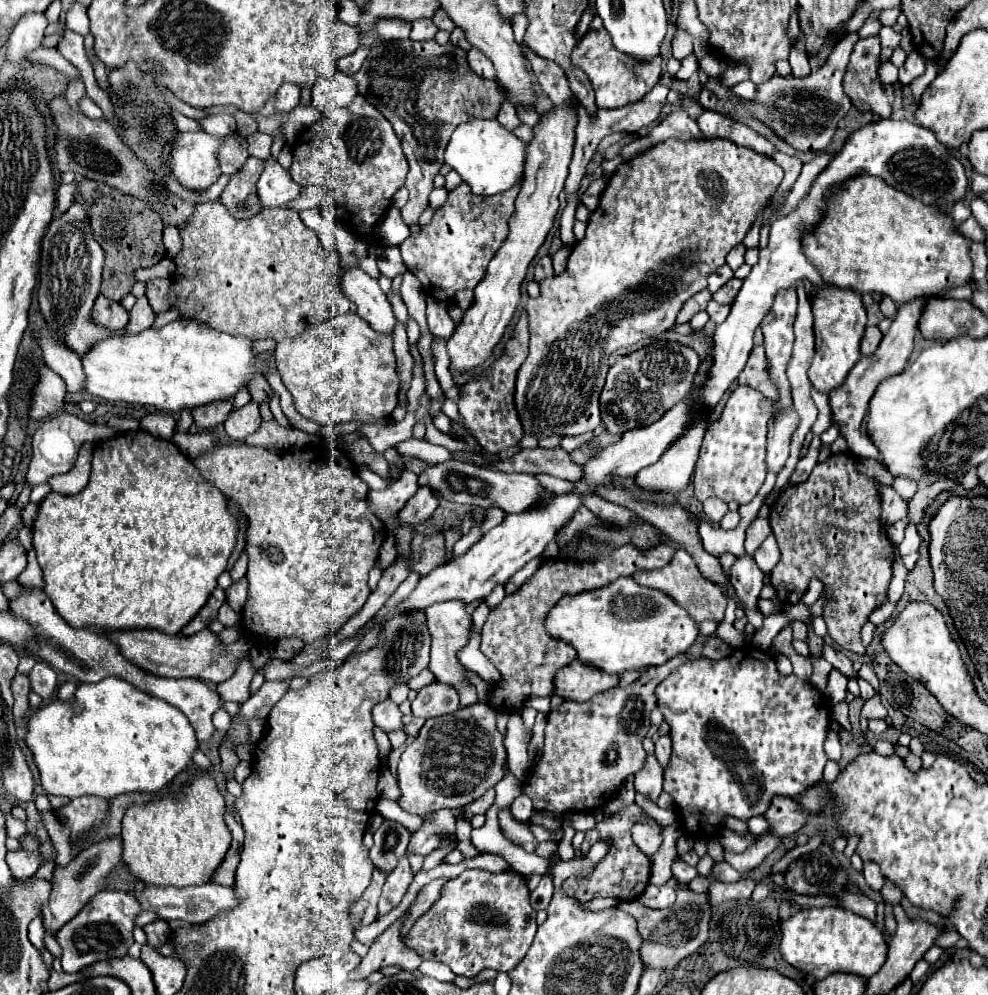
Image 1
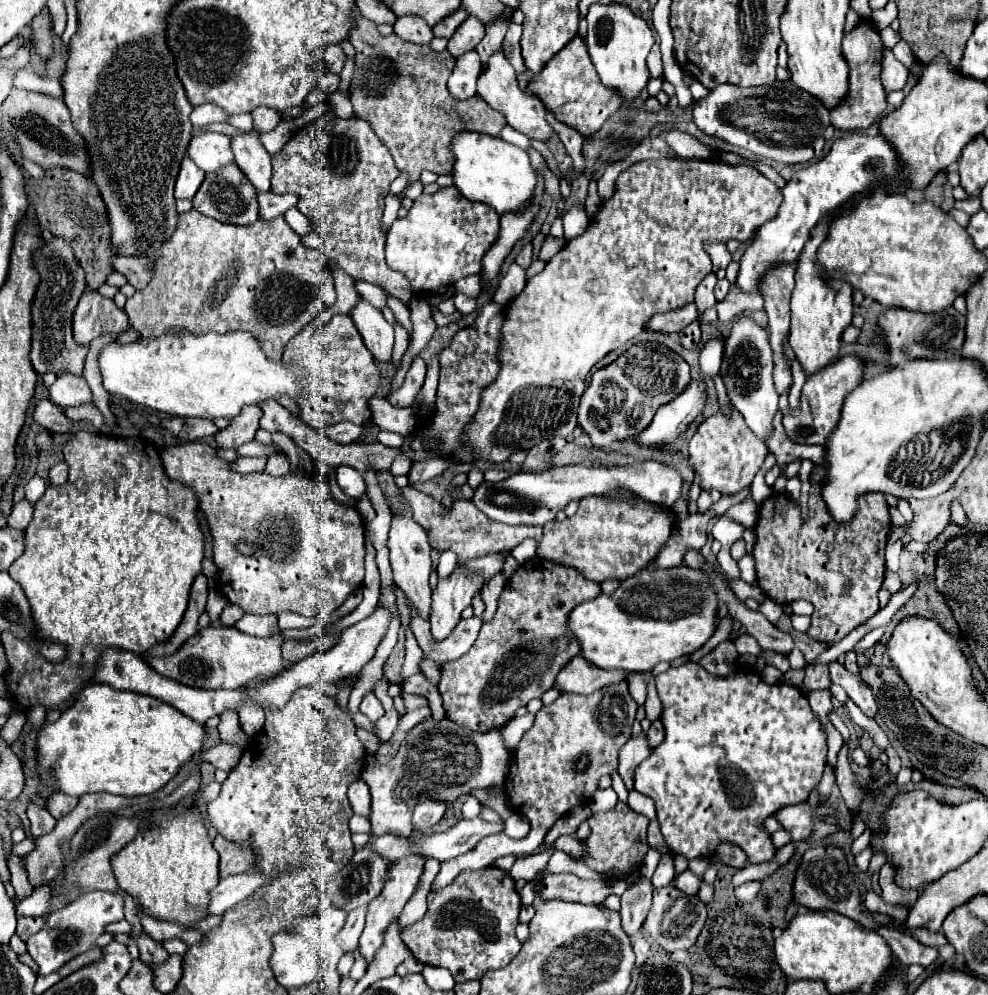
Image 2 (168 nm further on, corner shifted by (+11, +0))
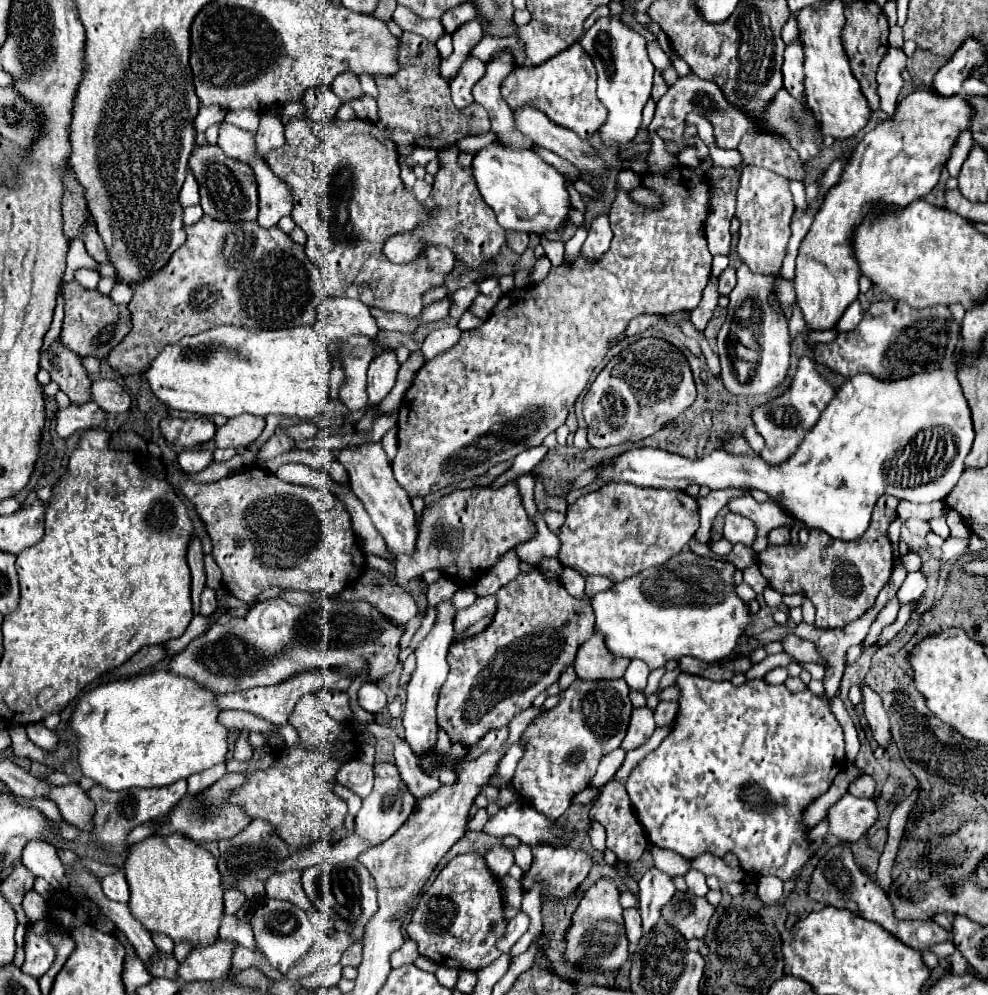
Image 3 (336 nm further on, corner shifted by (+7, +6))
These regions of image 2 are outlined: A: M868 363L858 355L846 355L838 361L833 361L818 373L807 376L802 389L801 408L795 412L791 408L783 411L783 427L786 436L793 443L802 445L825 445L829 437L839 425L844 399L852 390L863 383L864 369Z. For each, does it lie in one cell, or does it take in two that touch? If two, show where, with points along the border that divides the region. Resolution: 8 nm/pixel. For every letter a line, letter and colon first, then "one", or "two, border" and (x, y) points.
A: one

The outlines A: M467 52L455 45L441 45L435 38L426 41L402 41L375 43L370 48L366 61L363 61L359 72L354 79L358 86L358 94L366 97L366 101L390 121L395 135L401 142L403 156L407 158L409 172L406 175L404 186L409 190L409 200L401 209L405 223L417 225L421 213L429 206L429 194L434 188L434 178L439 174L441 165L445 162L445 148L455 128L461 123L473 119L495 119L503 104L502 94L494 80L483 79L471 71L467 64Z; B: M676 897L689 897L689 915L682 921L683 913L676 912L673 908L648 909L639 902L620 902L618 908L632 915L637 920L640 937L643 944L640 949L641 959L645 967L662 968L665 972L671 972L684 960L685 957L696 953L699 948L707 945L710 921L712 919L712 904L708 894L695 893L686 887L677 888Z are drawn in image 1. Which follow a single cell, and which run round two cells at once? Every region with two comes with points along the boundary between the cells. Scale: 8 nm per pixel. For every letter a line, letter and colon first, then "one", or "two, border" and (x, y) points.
A: one
B: one

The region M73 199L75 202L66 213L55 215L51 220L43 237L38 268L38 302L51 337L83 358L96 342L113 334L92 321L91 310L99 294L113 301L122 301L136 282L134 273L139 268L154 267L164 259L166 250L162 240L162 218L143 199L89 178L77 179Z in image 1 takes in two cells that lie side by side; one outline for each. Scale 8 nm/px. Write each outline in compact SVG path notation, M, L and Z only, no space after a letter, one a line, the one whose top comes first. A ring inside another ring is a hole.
M89 178L77 179L73 199L86 206L93 238L103 248L104 264L100 294L107 299L120 302L130 294L136 282L134 273L139 268L154 267L166 256L162 240L162 218L143 199Z
M73 202L66 213L51 220L42 240L38 268L38 302L51 337L77 353L79 358L112 332L92 321L91 310L101 291L104 252L93 238L86 206Z

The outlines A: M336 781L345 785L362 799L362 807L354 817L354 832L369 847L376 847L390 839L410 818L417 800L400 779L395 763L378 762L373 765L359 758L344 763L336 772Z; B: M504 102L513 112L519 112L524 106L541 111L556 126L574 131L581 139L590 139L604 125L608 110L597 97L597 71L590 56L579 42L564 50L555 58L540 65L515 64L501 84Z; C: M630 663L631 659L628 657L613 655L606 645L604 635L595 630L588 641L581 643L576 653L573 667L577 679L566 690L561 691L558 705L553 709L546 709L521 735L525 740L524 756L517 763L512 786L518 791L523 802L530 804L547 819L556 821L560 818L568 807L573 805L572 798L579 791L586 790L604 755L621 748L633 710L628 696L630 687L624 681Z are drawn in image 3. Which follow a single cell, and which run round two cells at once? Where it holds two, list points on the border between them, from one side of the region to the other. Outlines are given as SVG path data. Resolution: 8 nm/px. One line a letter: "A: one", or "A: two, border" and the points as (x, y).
A: two, border (373, 765), (372, 787), (370, 792), (362, 799)
B: one
C: two, border (577, 678), (584, 680), (623, 678)

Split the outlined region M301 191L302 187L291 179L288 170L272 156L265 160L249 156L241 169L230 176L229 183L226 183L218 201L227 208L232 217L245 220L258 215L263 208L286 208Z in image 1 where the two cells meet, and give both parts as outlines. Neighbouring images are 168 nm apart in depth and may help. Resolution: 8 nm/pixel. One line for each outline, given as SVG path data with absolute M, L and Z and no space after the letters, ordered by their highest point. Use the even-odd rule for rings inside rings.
M249 156L238 172L230 176L229 183L218 201L237 220L251 219L263 210L256 194L256 182L263 172L264 160Z
M269 156L264 160L263 172L256 182L256 194L263 208L286 208L301 191L302 187L276 159Z

